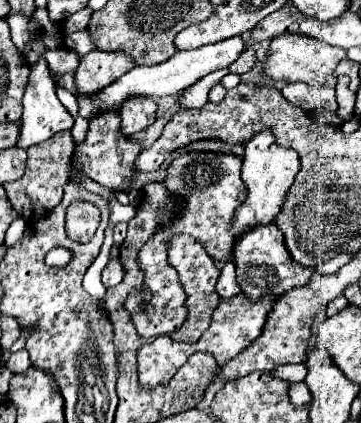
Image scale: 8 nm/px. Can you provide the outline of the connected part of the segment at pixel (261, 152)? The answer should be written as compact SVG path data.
M263 130L259 134L255 134L245 146L243 168L241 168L241 178L245 182L249 194L247 194L247 200L241 204L241 208L237 208L237 212L235 212L235 224L231 228L231 234L239 236L241 232L245 232L251 226L267 224L267 222L275 220L297 172L299 172L299 156L291 148L279 146L275 142L275 136L271 130Z

